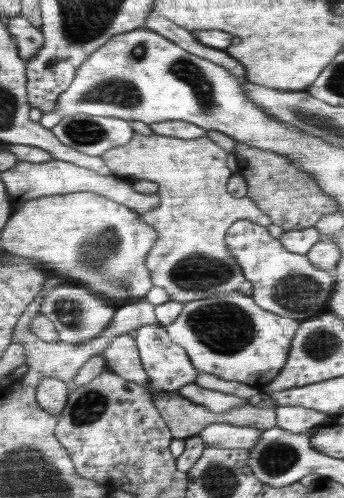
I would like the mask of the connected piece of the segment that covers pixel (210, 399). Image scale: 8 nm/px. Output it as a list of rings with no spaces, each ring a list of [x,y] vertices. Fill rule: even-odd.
[[[196,382],[184,384],[184,387],[180,388],[180,395],[188,398],[188,400],[192,400],[192,402],[196,402],[196,404],[202,404],[212,410],[212,412],[218,414],[228,412],[234,406],[242,406],[242,404],[250,403],[249,399],[202,388]]]

